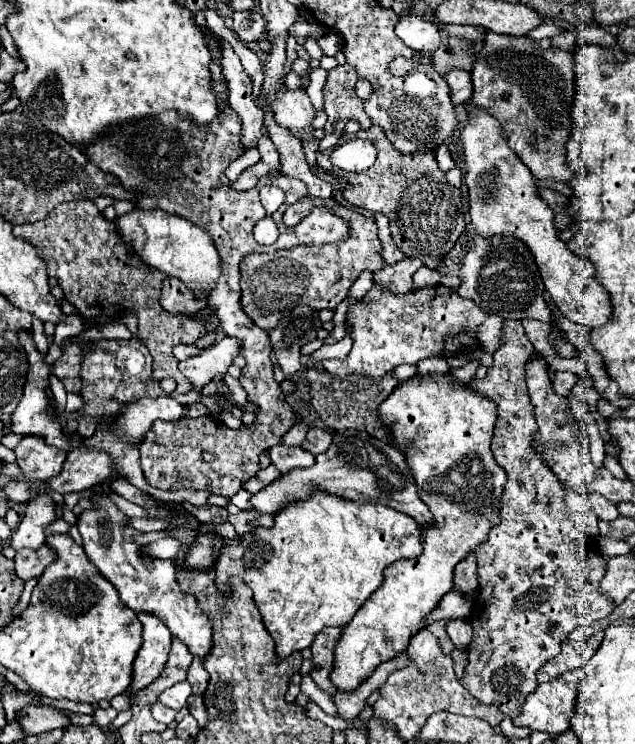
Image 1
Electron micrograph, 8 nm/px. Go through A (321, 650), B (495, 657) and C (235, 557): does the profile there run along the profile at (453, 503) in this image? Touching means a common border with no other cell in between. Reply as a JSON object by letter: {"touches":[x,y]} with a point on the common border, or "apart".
{"A":{"touches":[334,661]},"B":{"touches":[494,458]},"C":{"touches":[383,577]}}

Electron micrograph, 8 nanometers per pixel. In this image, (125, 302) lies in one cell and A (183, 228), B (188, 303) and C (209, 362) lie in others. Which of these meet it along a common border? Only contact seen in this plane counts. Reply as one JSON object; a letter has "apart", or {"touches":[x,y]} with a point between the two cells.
{"A":{"touches":[129,244]},"B":{"touches":[163,308]},"C":{"touches":[184,375]}}

